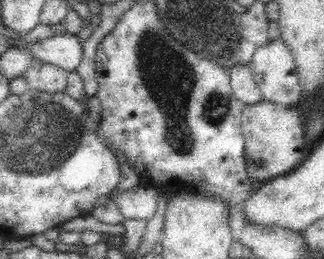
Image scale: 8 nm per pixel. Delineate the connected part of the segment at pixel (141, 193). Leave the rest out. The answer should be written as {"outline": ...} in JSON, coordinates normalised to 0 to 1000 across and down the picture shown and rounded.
{"outline":[[[423,714],[398,737],[361,749],[355,784],[367,795],[383,846],[435,842],[460,849],[485,803],[478,722]]]}

